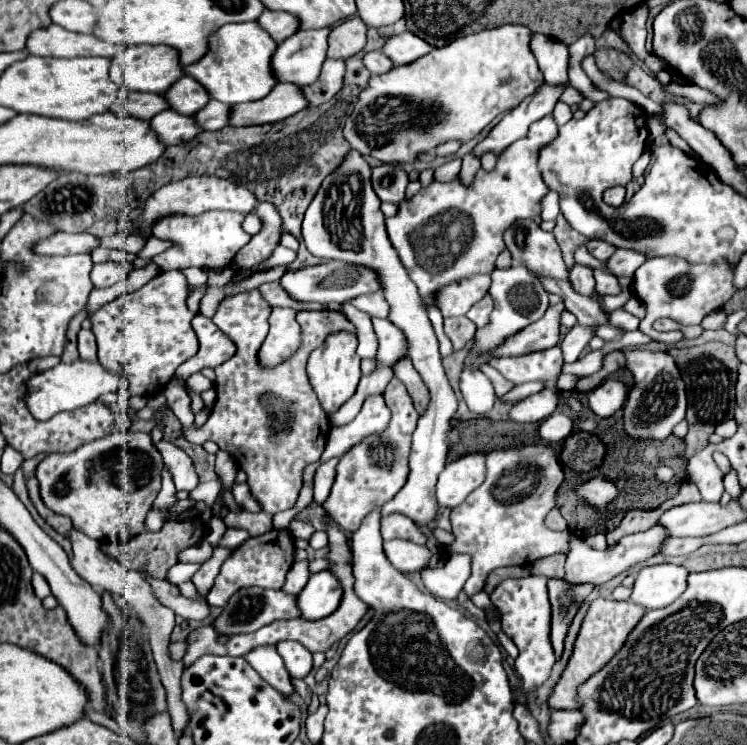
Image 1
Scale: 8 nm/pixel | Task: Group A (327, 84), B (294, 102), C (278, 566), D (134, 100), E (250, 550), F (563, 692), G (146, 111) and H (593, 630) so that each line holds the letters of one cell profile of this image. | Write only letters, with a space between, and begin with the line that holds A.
A
B
C E
D G
F H

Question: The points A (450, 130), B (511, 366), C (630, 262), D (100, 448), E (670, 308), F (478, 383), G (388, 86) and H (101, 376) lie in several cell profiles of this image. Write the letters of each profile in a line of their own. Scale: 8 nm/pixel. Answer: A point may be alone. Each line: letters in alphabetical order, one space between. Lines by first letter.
A G
B
C
D
E
F
H

